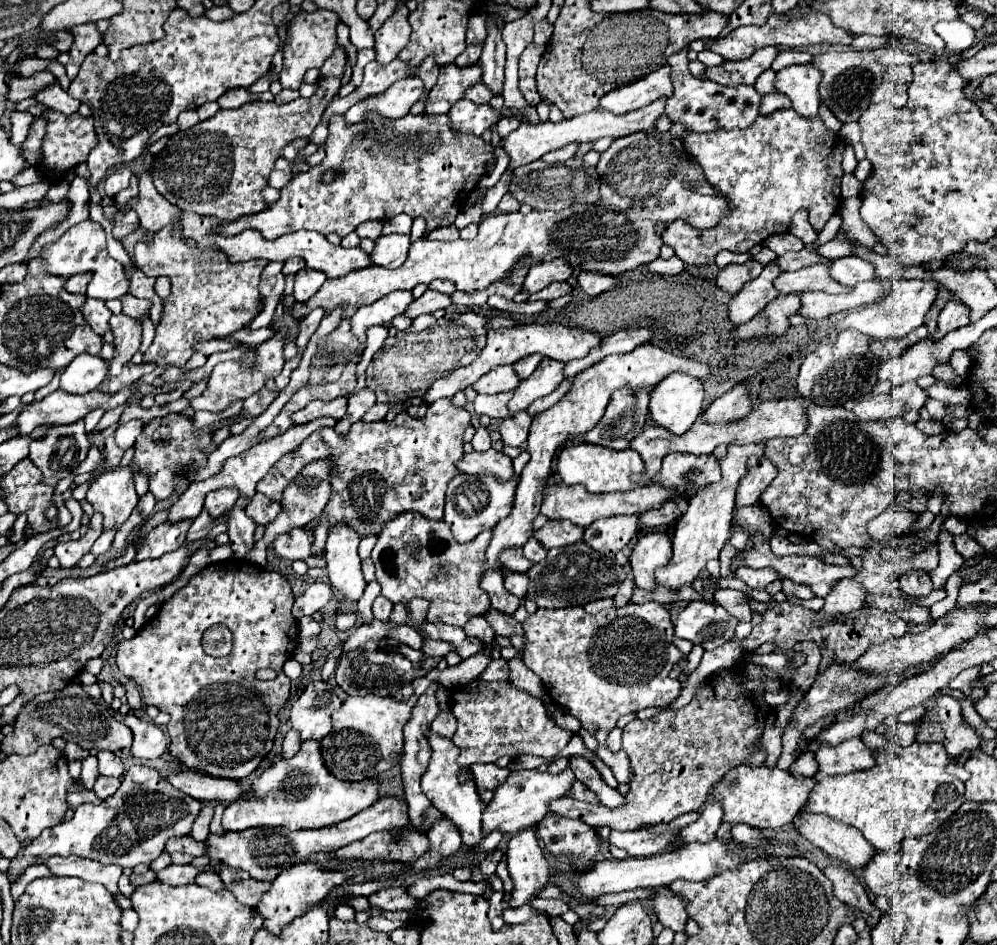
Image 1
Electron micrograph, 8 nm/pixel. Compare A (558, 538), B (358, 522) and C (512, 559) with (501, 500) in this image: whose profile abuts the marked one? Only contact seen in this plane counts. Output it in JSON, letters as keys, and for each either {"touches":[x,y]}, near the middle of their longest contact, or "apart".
{"A":"apart","B":{"touches":[445,493]},"C":"apart"}

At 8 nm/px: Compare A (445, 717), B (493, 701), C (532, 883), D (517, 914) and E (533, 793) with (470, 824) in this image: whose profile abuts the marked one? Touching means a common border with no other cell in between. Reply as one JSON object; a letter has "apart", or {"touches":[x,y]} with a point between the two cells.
{"A":{"touches":[440,734]},"B":{"touches":[458,753]},"C":"apart","D":"apart","E":{"touches":[481,820]}}

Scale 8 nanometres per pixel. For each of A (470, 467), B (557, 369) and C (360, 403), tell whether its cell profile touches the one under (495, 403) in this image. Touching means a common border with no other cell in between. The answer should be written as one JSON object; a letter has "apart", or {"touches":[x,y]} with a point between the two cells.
{"A":"apart","B":{"touches":[507,404]},"C":"apart"}

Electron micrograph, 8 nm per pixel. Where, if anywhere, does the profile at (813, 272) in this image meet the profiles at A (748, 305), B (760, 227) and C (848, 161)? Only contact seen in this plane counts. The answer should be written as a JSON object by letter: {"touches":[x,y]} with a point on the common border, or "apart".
{"A":{"touches":[774,285]},"B":"apart","C":"apart"}

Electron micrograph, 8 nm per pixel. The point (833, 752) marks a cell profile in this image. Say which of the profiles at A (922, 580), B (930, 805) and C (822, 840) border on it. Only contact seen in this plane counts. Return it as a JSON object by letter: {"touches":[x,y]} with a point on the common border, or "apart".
{"A":"apart","B":{"touches":[852,772]},"C":"apart"}

